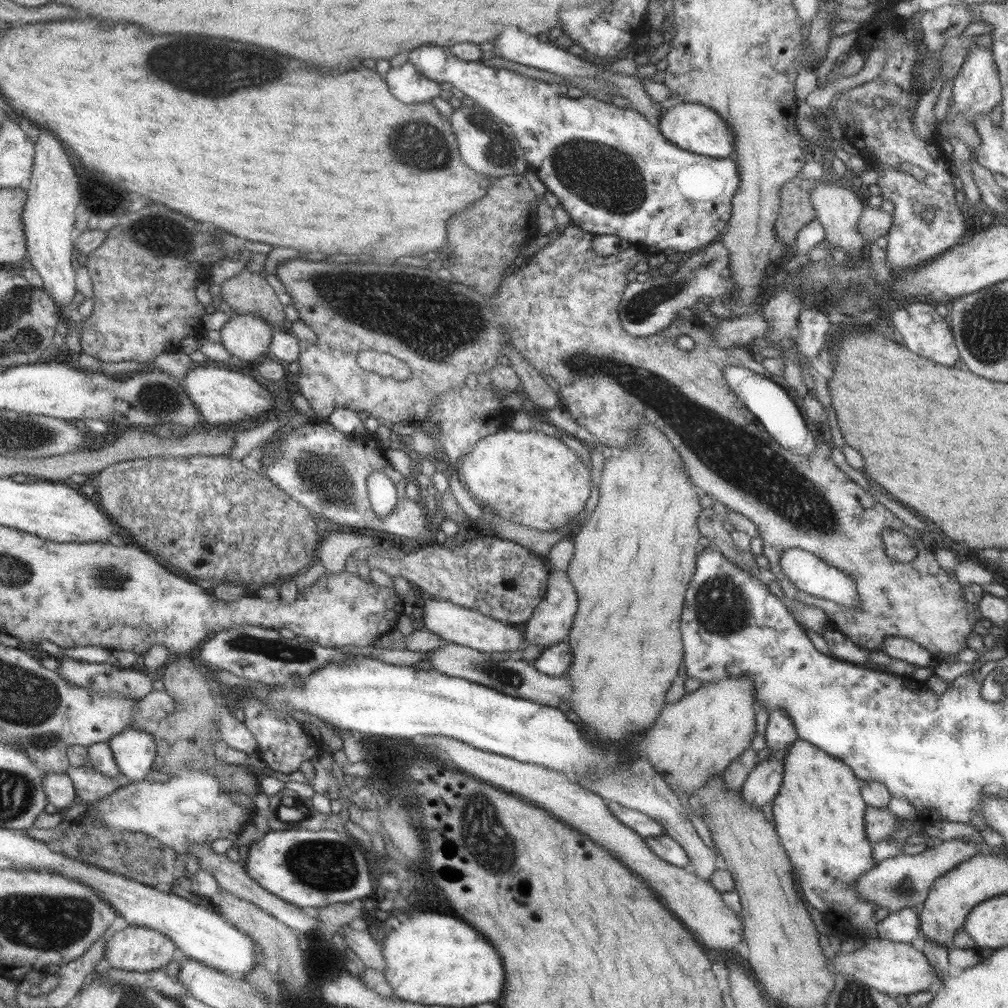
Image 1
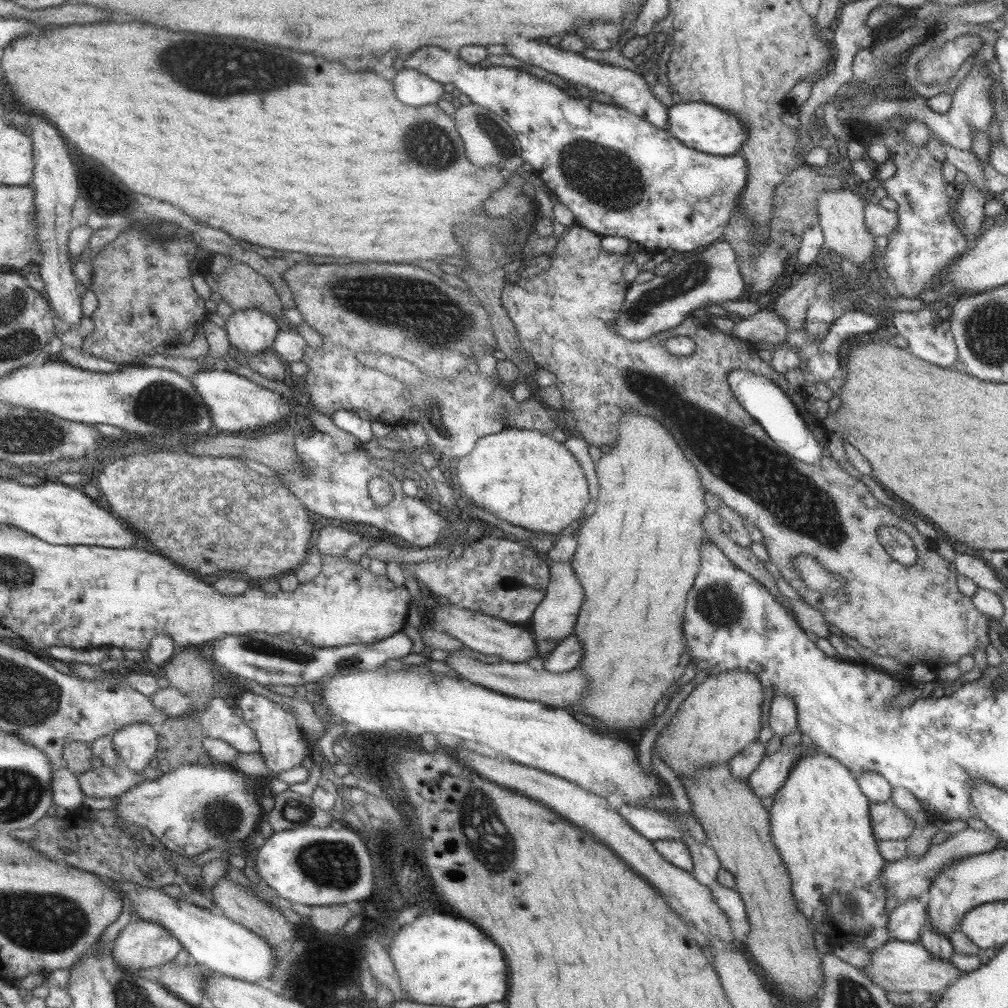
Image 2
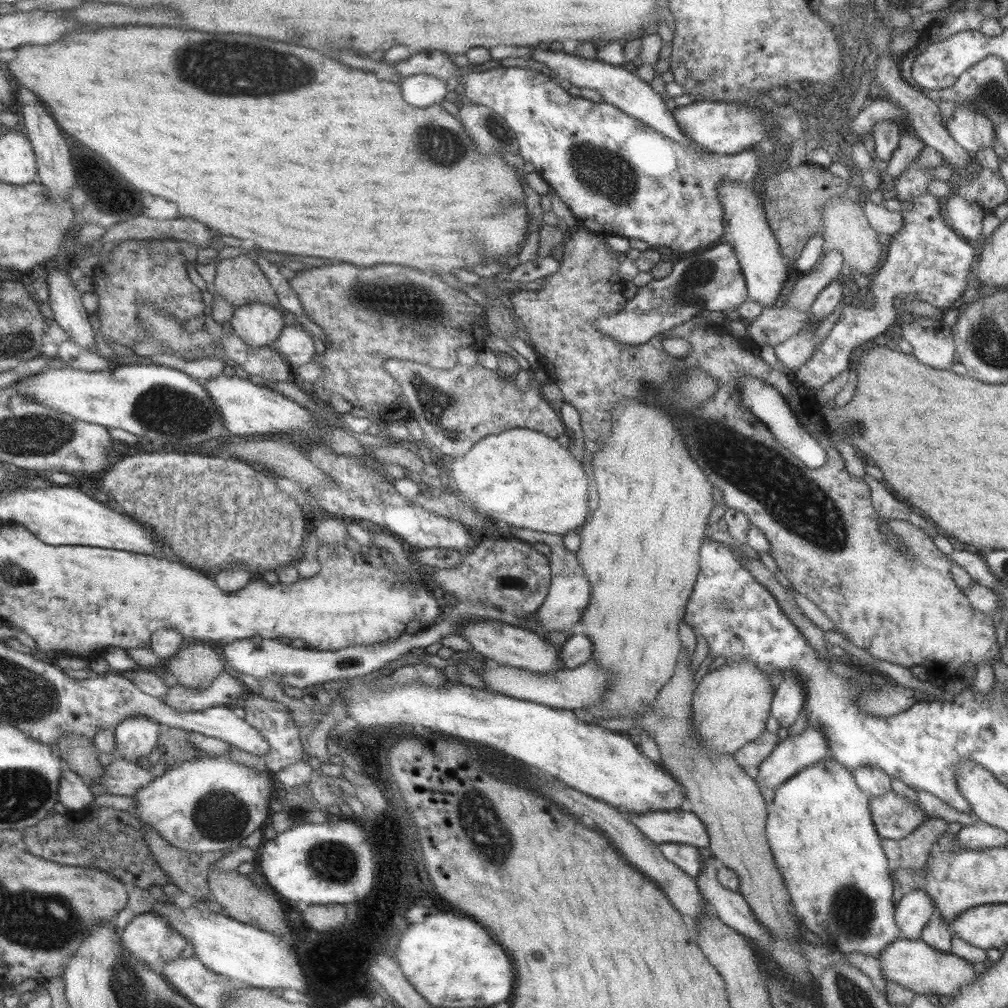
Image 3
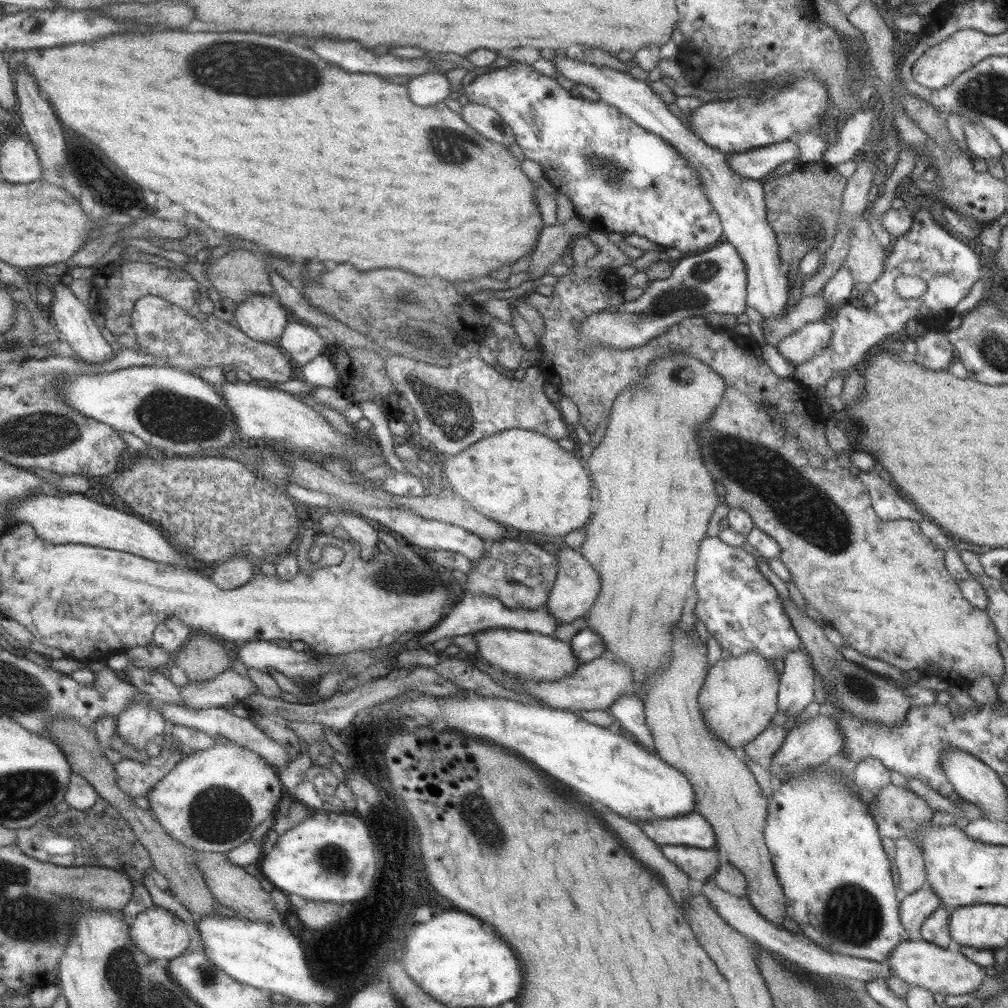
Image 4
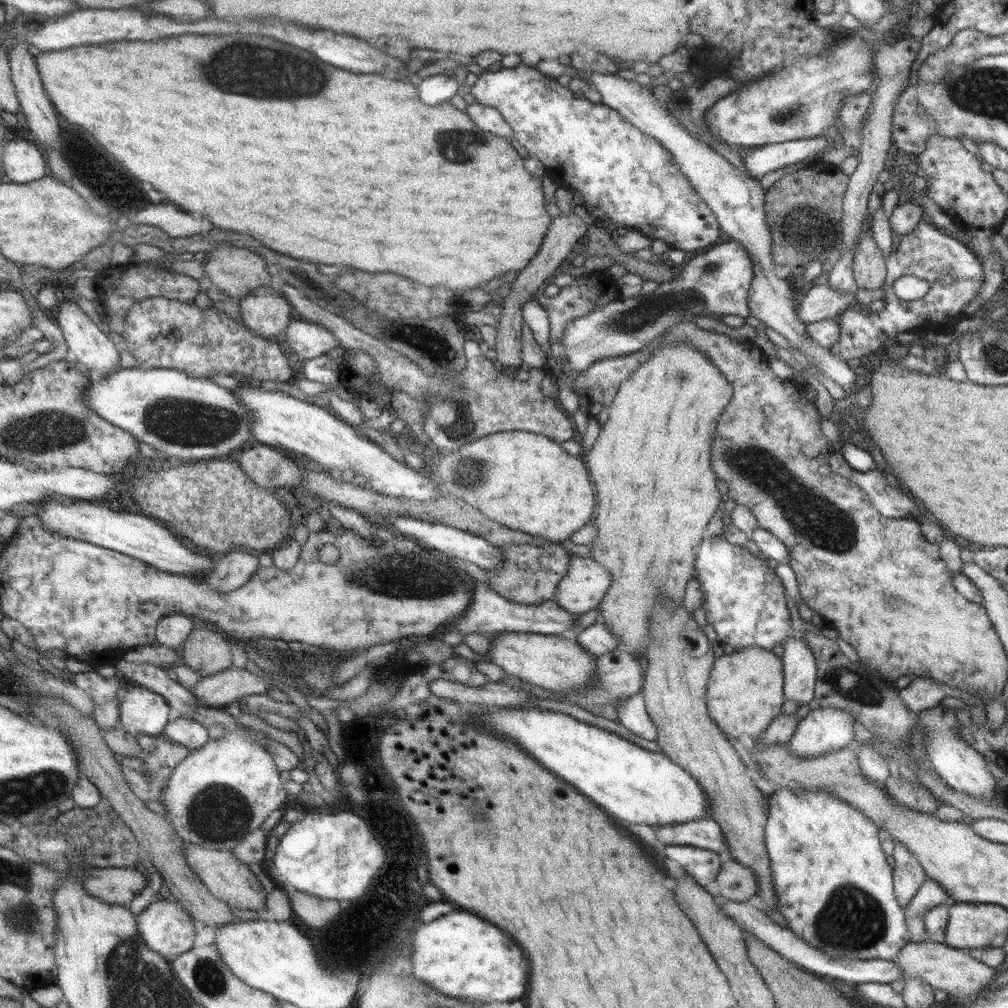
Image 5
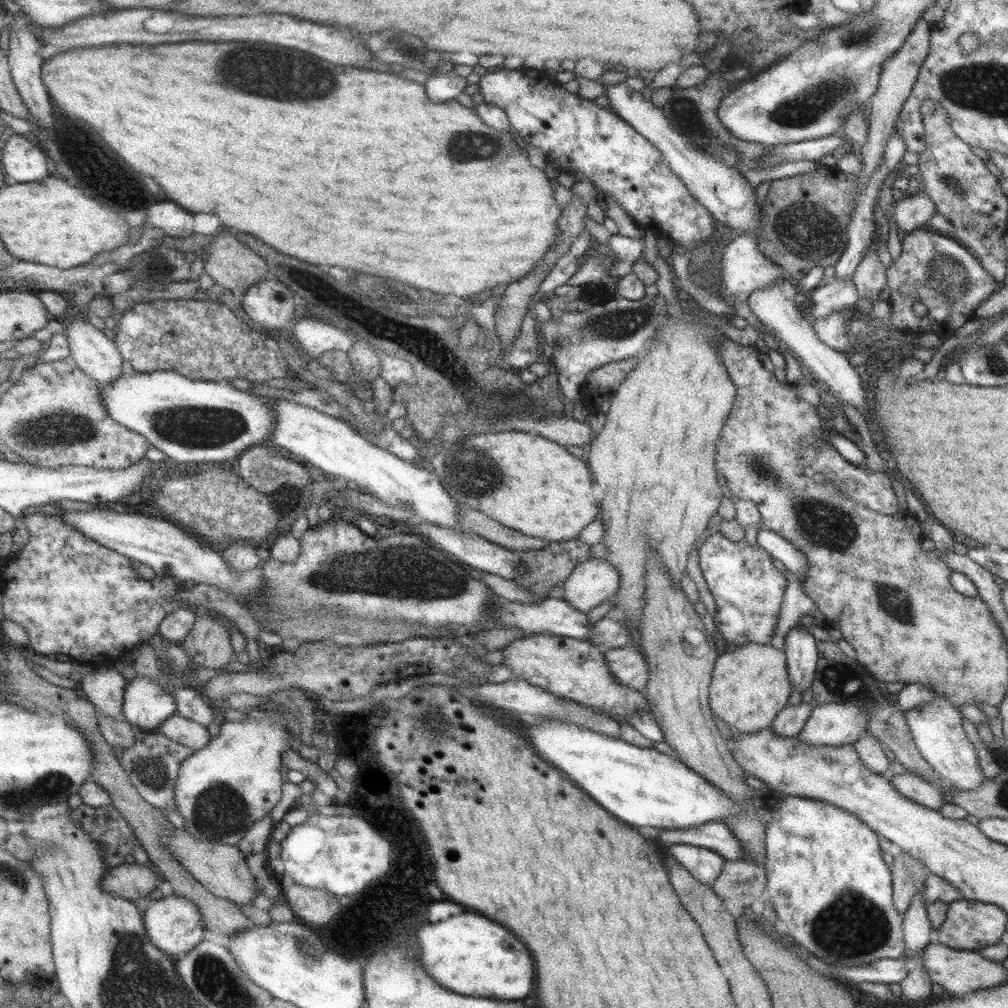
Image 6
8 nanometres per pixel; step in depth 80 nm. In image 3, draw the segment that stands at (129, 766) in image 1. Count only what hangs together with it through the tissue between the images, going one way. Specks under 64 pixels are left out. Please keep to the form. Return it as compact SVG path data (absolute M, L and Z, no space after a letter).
M133 717L119 722L119 725L114 729L115 753L118 758L126 760L127 762L137 763L137 760L142 756L148 756L151 751L156 748L159 734L162 727L157 723L145 719L145 717Z

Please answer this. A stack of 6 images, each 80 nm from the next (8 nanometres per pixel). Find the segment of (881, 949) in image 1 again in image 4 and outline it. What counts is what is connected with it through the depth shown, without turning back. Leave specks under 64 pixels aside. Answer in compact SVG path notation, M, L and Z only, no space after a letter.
M905 940L894 946L891 953L885 960L891 973L899 980L906 982L908 986L918 986L925 990L939 994L967 994L974 992L983 980L986 973L991 972L970 960L967 960L959 952L951 952L941 946L935 946L923 940Z

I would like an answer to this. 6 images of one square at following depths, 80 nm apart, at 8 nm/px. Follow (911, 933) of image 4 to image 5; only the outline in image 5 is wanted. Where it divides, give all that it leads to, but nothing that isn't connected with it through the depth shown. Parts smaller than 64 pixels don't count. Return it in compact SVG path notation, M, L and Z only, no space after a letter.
M926 878L904 906L904 919L922 918L928 910L945 902L949 902L948 894L934 880Z

